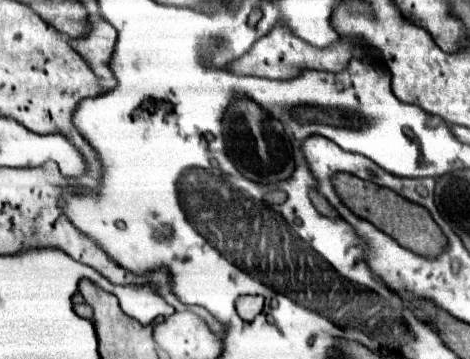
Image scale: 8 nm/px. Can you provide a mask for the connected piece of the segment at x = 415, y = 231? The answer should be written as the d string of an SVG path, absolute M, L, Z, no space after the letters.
M337 172L333 174L333 186L341 202L359 218L371 222L377 226L381 232L389 234L393 240L397 240L403 248L409 248L411 252L419 256L439 256L447 248L447 238L433 220L433 216L419 204L401 198L397 192L389 188L375 186L371 182L359 180L357 176L351 176L347 172Z

